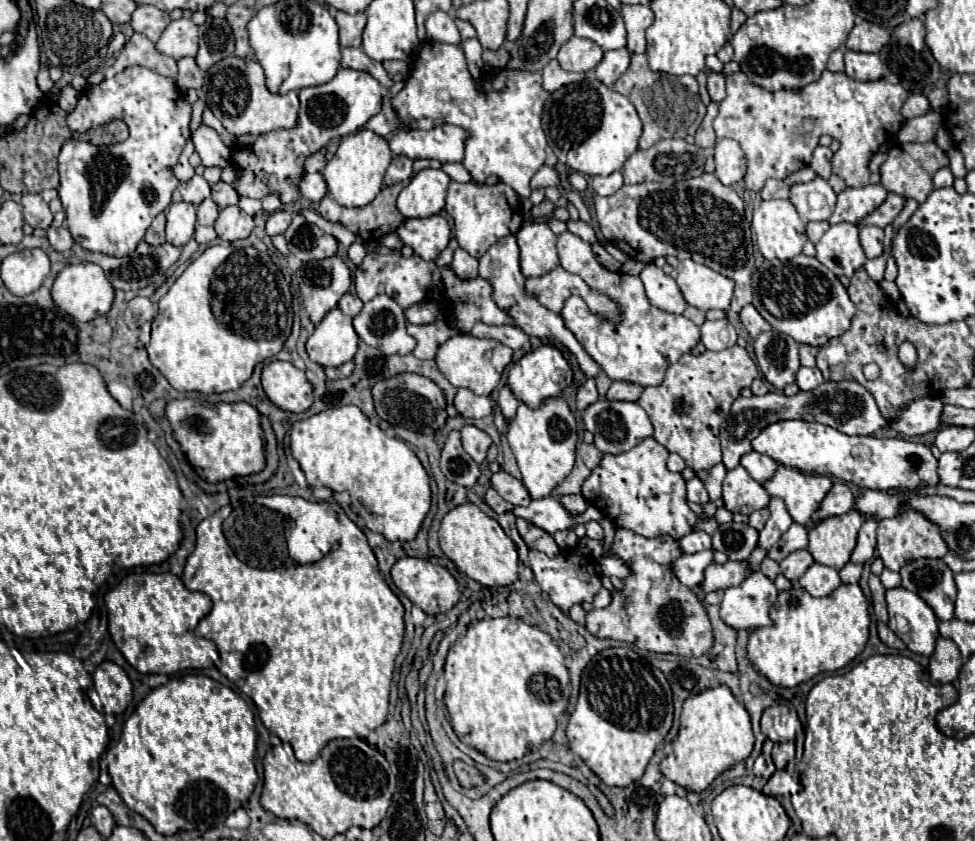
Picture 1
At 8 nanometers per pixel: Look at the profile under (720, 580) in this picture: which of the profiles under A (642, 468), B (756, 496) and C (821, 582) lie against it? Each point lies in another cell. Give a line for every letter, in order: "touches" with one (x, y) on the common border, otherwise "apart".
A: apart
B: apart
C: apart

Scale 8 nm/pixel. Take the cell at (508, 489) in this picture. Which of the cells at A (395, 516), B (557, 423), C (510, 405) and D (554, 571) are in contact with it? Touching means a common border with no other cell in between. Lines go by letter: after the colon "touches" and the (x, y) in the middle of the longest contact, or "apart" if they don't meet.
A: apart
B: touches (526, 488)
C: apart
D: apart

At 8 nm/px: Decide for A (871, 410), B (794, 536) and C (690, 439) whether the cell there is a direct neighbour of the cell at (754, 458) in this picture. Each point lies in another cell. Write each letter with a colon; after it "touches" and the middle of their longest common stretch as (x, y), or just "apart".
A: touches (742, 456)
B: apart
C: apart

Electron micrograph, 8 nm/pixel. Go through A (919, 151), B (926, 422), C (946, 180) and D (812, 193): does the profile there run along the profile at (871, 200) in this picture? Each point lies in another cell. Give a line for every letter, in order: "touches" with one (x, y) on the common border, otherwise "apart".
A: touches (883, 186)
B: apart
C: apart
D: touches (833, 207)

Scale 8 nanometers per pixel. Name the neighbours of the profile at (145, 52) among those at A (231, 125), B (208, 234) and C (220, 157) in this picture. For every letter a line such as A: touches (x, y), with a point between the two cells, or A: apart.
A: apart
B: apart
C: apart

